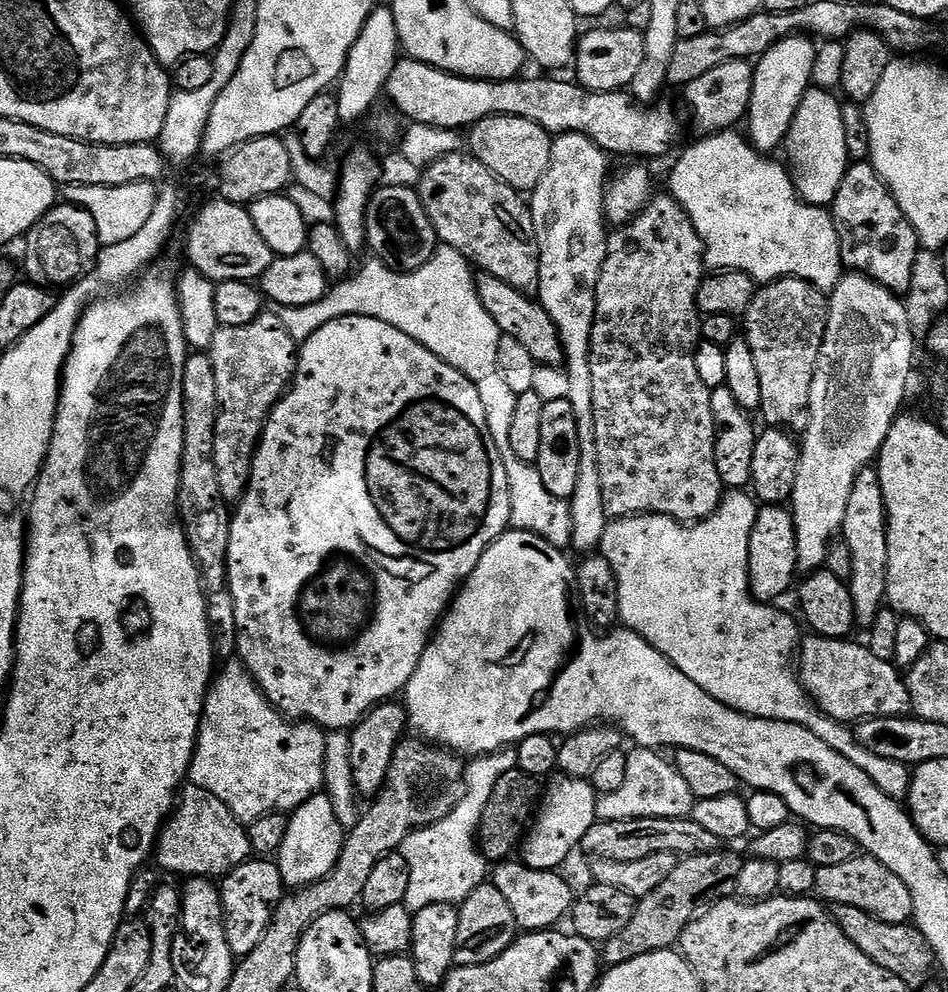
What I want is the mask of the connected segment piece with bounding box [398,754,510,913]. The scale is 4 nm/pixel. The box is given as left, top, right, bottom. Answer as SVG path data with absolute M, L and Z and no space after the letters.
M492 754L481 759L476 768L476 777L471 777L465 787L464 796L454 806L446 818L434 822L425 828L409 832L399 851L406 858L406 866L410 866L410 893L404 905L412 913L422 910L422 906L434 906L434 902L446 902L459 905L478 885L486 880L486 861L478 847L478 833L482 822L482 810L486 810L486 802L490 802L490 794L498 782L498 778L509 767L510 760L504 754Z

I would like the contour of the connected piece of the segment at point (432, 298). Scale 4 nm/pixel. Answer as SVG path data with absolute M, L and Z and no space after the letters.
M447 246L437 247L436 255L430 258L430 262L426 262L426 266L422 266L413 272L396 272L393 268L387 268L382 261L375 258L368 258L368 261L355 274L349 275L347 278L333 283L328 289L328 293L322 298L318 298L318 302L310 302L310 306L282 306L275 305L274 311L276 317L282 322L282 326L286 326L286 330L290 334L290 338L294 338L297 342L303 342L310 338L310 334L318 334L318 330L322 330L322 326L326 326L326 322L334 322L338 318L346 318L347 316L365 316L366 318L378 318L378 322L386 322L386 326L394 326L394 330L402 330L402 334L406 334L410 338L414 338L414 342L418 342L422 346L426 346L426 350L430 350L430 354L434 354L442 362L446 362L450 366L454 366L454 370L458 370L470 382L474 382L474 386L478 390L478 394L482 398L482 406L486 410L486 426L490 426L490 438L494 438L494 446L498 446L498 454L502 454L502 466L506 466L506 482L510 486L510 525L515 531L529 532L538 538L542 538L546 542L550 542L550 546L561 550L572 548L572 519L570 518L570 503L567 500L559 500L554 498L554 494L550 494L550 490L546 490L546 485L542 482L542 474L538 474L535 464L527 464L522 462L522 458L514 455L514 449L510 447L510 430L512 429L514 402L516 395L514 390L510 390L510 386L506 386L506 381L502 379L502 374L498 374L498 342L502 335L498 322L494 322L494 318L490 318L490 314L486 310L486 306L482 306L482 298L478 298L476 290L476 280L474 277L473 265L469 264L467 258L458 250Z

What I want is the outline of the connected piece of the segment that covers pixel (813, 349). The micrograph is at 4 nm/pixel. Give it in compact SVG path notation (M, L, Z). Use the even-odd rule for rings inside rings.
M786 276L757 287L742 317L742 336L748 341L758 366L762 402L758 409L769 428L783 428L793 434L808 430L810 386L818 366L818 354L828 325L829 297L808 280Z

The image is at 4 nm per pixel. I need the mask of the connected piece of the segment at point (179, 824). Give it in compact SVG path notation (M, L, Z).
M191 782L185 783L178 793L172 815L160 829L154 860L179 878L223 878L253 856L248 829L230 810L230 806L226 806L222 798L210 794L210 790L202 790L202 786Z

